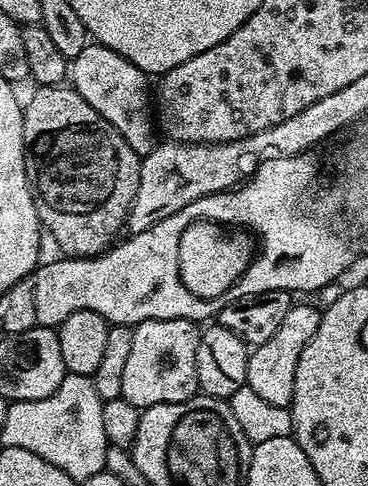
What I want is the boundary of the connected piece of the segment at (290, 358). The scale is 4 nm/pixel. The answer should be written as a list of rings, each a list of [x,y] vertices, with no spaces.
[[[309,302],[294,303],[293,308],[287,310],[279,330],[275,330],[275,334],[271,334],[267,342],[256,345],[250,351],[245,382],[248,388],[255,390],[255,394],[259,394],[259,398],[272,402],[274,406],[289,408],[292,405],[295,394],[295,366],[299,366],[299,354],[303,354],[307,342],[311,342],[315,330],[319,330],[321,313],[322,309],[313,307]]]

